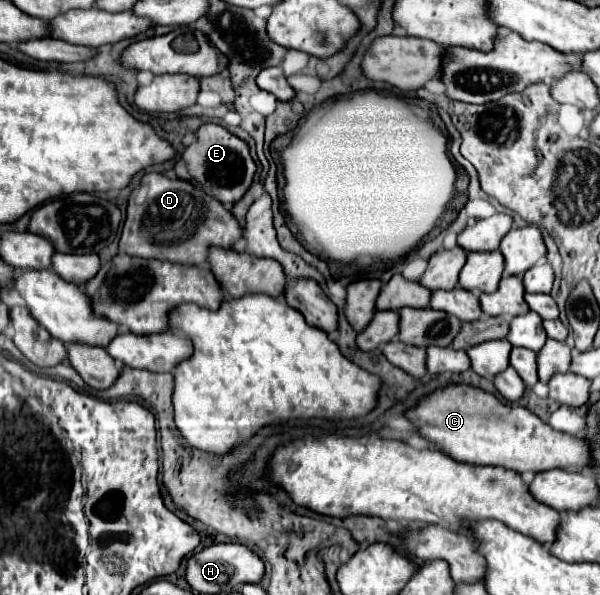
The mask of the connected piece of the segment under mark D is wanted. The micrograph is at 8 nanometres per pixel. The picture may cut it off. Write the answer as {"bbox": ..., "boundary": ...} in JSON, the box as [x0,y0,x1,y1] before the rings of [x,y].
{"bbox":[119,173,239,265],"boundary":[[[147,173],[129,195],[127,219],[121,231],[119,251],[145,259],[155,257],[159,261],[171,263],[205,265],[209,245],[231,247],[231,243],[239,237],[239,223],[219,201],[195,189],[187,181]]]}

